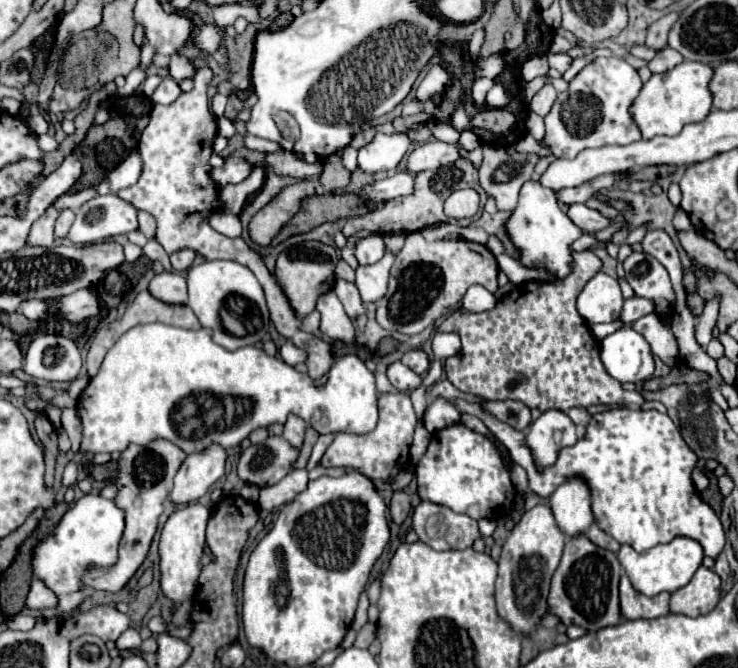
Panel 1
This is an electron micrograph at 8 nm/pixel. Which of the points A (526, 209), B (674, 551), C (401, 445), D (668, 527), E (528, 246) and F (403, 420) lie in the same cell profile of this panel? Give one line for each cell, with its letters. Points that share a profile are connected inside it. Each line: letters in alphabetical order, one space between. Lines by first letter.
A E
B
C F
D

